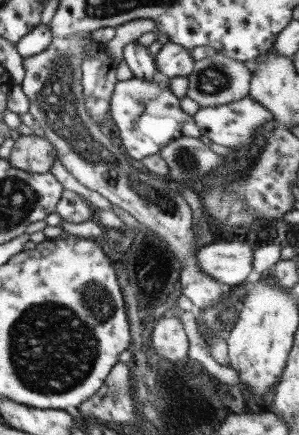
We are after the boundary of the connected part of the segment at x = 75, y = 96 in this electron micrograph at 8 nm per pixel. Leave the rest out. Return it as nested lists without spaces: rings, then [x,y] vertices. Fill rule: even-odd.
[[[91,33],[70,35],[66,39],[54,37],[44,51],[24,58],[25,77],[21,87],[30,101],[29,113],[58,152],[64,168],[81,185],[128,211],[168,245],[168,250],[182,266],[181,292],[192,301],[195,309],[204,311],[208,307],[216,307],[218,303],[226,301],[228,287],[200,270],[197,261],[198,239],[192,231],[194,224],[190,205],[168,177],[146,169],[134,169],[126,155],[112,144],[109,137],[103,135],[85,109],[82,63],[86,58],[84,46],[90,37]]]

